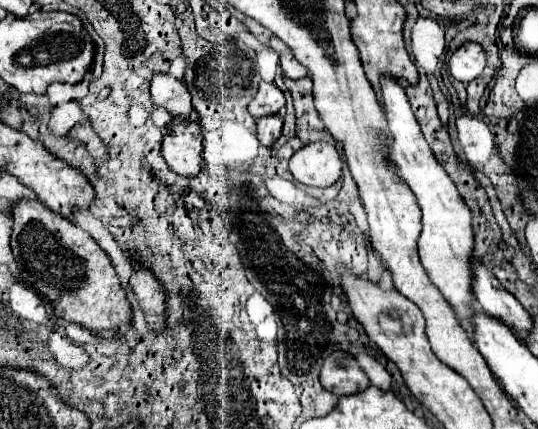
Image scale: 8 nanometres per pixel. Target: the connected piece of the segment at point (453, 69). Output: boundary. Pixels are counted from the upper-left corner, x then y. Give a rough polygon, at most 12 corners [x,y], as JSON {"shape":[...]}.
{"shape":[[466,42],[450,56],[448,68],[468,84],[482,74],[482,46]]}

